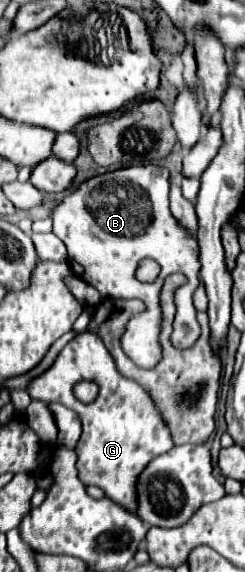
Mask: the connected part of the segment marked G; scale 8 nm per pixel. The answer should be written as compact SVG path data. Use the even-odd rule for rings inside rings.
M79 333L59 353L55 363L39 375L27 389L31 399L49 403L57 401L73 409L81 423L83 433L75 447L77 471L83 485L97 485L109 499L119 503L131 513L137 513L137 481L143 469L159 455L173 447L167 425L163 423L151 397L133 379L125 379L115 371L111 353L103 347L103 341L95 333ZM89 379L99 383L99 395L93 403L85 405L73 395L73 383Z

